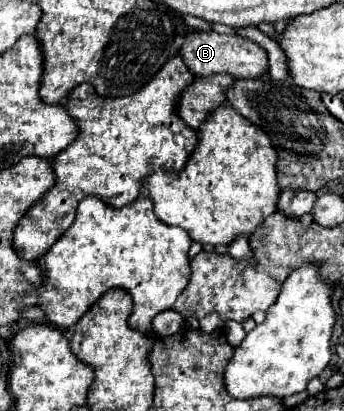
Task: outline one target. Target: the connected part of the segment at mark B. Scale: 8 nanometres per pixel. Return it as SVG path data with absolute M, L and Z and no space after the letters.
M191 30L185 34L185 42L179 48L179 56L193 76L211 76L217 72L227 72L235 78L259 78L267 72L269 60L267 52L255 42L241 36L227 36L217 32L201 32Z

